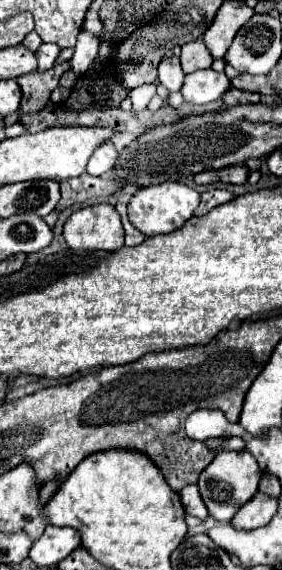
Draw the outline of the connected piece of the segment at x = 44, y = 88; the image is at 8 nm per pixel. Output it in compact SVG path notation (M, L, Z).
M62 61L48 71L42 71L42 73L34 71L34 73L18 77L16 81L22 89L22 103L18 113L28 115L28 113L40 113L40 109L46 109L50 101L50 93L58 87L62 73L68 69L70 69L70 63Z

